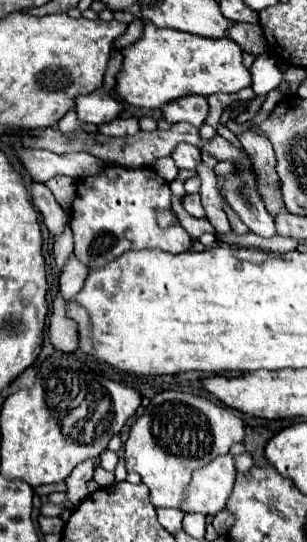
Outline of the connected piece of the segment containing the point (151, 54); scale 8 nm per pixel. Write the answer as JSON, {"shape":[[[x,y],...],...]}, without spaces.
{"shape":[[[151,21],[143,25],[143,37],[123,49],[123,67],[117,73],[117,95],[129,105],[161,109],[187,95],[237,93],[251,85],[249,69],[243,65],[243,51],[233,39],[207,39],[177,29],[161,29]]]}

